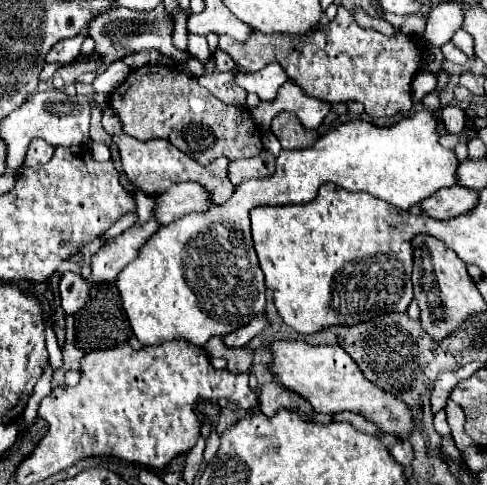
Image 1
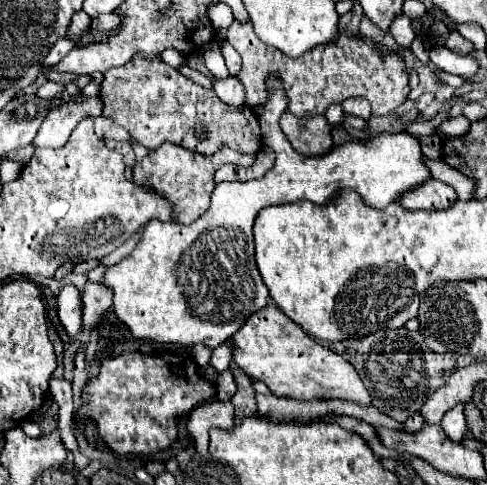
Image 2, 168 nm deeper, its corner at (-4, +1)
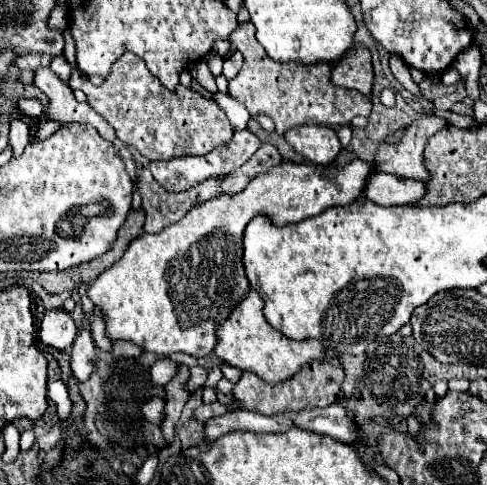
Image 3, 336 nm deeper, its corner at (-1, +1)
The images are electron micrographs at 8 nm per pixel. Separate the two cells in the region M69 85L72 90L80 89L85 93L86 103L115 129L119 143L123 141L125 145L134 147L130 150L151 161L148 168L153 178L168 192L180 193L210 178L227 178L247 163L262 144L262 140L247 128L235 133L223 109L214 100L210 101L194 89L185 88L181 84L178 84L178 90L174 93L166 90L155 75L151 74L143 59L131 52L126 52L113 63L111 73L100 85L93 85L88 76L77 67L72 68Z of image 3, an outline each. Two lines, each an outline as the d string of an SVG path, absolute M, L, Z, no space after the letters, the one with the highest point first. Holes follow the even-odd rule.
M126 52L113 63L111 73L100 85L93 85L88 76L84 75L77 67L72 68L69 85L72 90L80 89L85 93L86 103L89 103L115 129L119 143L123 141L125 145L134 147L130 150L138 152L149 161L183 158L185 156L205 156L215 147L227 145L235 136L229 119L214 100L210 101L194 89L185 88L181 84L178 84L178 90L174 93L166 90L155 75L151 74L151 70L147 68L143 59L131 52Z
M246 128L236 132L227 145L215 147L205 156L185 156L183 158L155 160L150 162L151 164L148 168L155 181L160 186L163 186L166 191L180 193L206 182L210 178L227 178L235 170L238 170L238 167L242 167L244 163L247 163L251 156L261 147L261 144L262 140L259 140L259 137Z

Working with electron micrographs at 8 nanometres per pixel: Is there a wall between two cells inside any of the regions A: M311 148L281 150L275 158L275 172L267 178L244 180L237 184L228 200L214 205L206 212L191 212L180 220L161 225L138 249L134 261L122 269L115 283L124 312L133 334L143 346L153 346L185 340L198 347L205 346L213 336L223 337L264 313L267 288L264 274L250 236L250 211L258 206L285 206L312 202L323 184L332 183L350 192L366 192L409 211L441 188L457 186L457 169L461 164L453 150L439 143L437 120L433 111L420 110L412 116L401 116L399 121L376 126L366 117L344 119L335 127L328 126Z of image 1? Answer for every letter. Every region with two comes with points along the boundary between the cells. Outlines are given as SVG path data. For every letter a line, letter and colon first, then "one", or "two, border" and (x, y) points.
A: one

